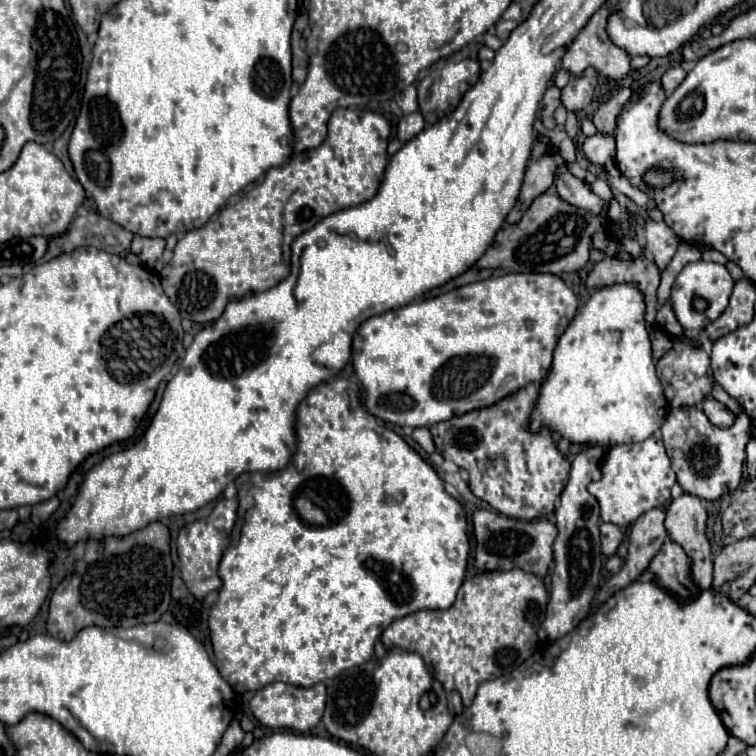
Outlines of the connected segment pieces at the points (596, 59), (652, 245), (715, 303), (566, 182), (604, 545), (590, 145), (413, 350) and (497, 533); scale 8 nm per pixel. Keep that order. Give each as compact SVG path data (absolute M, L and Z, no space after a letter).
M601 6L591 16L591 20L577 34L577 38L573 40L573 44L567 48L567 52L563 56L563 68L565 70L569 70L571 74L581 74L587 66L595 66L597 72L601 74L601 78L605 76L605 78L609 78L609 82L619 82L619 80L623 80L629 74L629 70L631 70L631 66L629 66L629 54L623 48L615 46L611 42L609 34L607 34L607 30L605 30L607 28L609 14L611 14L611 10L607 6Z
M643 220L641 230L643 230L643 236L645 236L647 252L651 252L657 266L661 270L665 270L667 264L671 262L677 246L681 244L681 240L677 238L677 234L665 222Z
M705 260L687 264L681 270L681 274L677 276L677 280L673 284L673 292L671 292L673 312L675 312L677 320L681 322L681 326L683 328L703 328L709 322L717 320L729 304L729 296L733 292L733 286L735 286L735 282L733 282L731 274L721 264L705 262Z
M561 164L557 168L557 180L555 180L555 186L557 186L557 192L563 200L567 200L569 204L573 206L579 206L579 208L587 208L591 210L593 214L599 214L601 212L601 198L595 196L583 180L575 178L569 170L567 170L567 164Z
M601 524L601 552L613 556L623 542L623 532L615 524Z
M595 134L595 136L585 140L583 152L585 152L585 158L593 166L601 166L601 168L611 166L613 158L615 158L615 138Z
M511 272L511 274L503 274L503 276L493 276L493 278L487 278L481 282L465 284L465 286L455 288L451 292L445 292L441 296L411 302L407 306L401 306L397 310L391 310L391 312L379 314L379 316L371 316L369 320L365 320L357 328L357 332L353 336L353 368L355 368L355 374L361 380L361 386L367 394L365 406L373 416L377 416L385 422L417 428L417 426L433 426L437 422L445 422L449 418L455 418L457 414L467 414L469 410L493 406L493 402L501 402L501 398L515 394L517 390L525 388L527 384L533 384L533 382L541 384L549 374L557 340L565 332L569 322L573 320L577 306L579 306L577 294L565 284L563 278L559 278L555 274L539 274L539 272L531 272L531 274L513 274Z
M477 510L473 514L473 528L477 538L475 548L475 566L483 572L493 570L511 570L521 568L543 578L553 562L553 540L557 536L557 528L549 520L517 520L503 516L493 510Z

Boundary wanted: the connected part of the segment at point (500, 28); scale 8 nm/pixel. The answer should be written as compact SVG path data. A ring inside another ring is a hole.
M499 20L497 26L495 26L495 28L497 28L497 36L505 42L505 40L509 38L509 34L511 34L517 26L519 26L519 22L515 22L515 20Z

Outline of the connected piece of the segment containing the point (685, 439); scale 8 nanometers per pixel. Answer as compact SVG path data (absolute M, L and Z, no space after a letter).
M673 408L667 414L661 432L671 466L677 474L677 482L685 494L715 502L739 486L745 462L745 446L751 438L751 420L745 414L737 416L735 424L723 430L713 426L699 408Z

